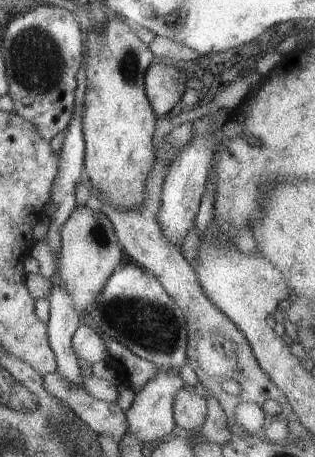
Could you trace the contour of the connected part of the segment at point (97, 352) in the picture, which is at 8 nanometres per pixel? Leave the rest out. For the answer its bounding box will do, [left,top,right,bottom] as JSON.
[70,323,107,363]

